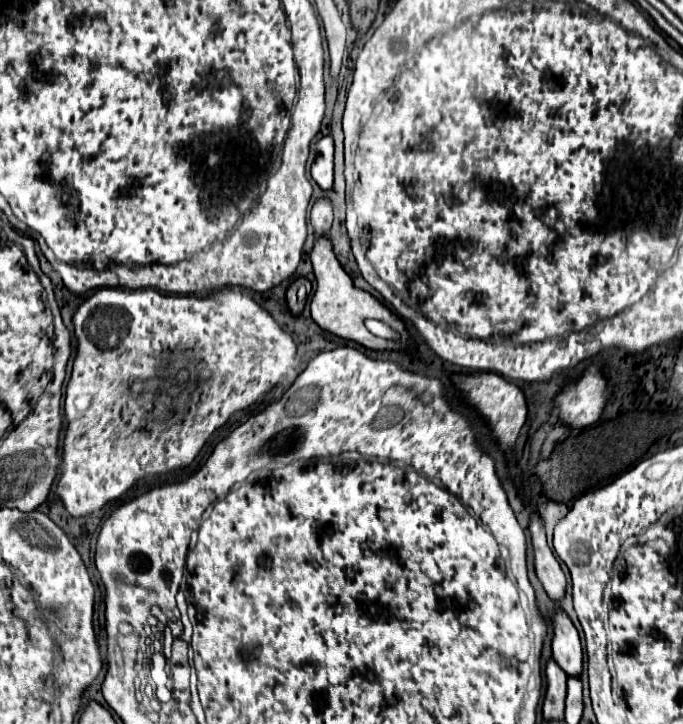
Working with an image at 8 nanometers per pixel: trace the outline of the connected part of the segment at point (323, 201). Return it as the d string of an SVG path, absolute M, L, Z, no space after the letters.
M323 196L311 208L311 224L315 228L315 236L327 234L331 228L331 222L333 222L333 206L331 206L331 200Z

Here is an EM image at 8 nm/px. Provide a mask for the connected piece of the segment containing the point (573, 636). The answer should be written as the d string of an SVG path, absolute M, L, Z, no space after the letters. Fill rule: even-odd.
M557 606L551 620L553 620L553 642L551 642L553 660L565 670L565 674L579 676L583 660L579 632L561 606Z

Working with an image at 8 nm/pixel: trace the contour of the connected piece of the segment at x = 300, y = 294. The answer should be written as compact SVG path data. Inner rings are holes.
M295 278L291 282L291 286L287 288L287 304L293 314L303 312L303 306L305 306L309 292L311 292L311 282L307 278Z

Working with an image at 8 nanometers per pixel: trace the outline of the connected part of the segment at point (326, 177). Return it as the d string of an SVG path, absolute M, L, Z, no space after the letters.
M319 138L315 144L315 152L317 154L311 166L311 176L321 186L321 190L329 190L333 186L333 138Z

